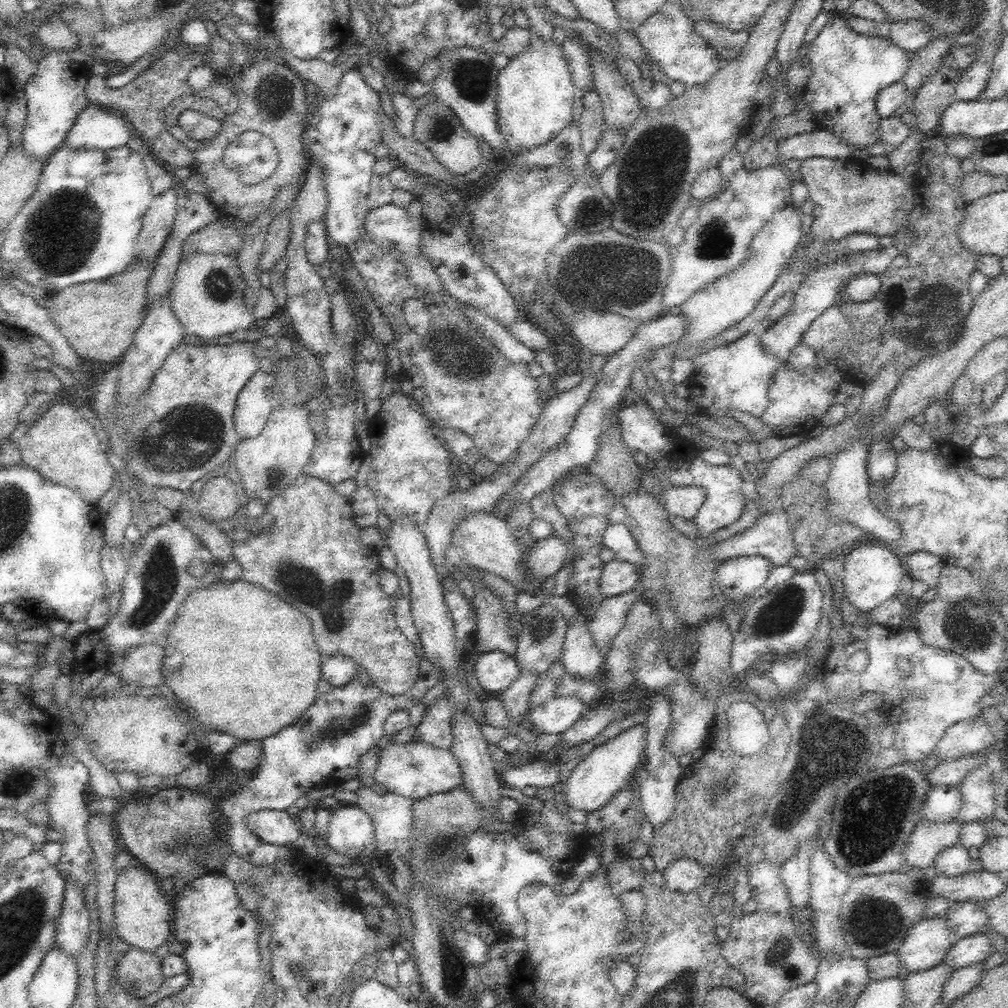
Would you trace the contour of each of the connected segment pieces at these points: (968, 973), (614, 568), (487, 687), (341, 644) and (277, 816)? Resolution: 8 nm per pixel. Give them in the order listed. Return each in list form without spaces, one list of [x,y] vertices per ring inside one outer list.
[[[979,964],[954,969],[954,972],[948,977],[948,981],[944,986],[942,998],[944,998],[947,1004],[950,1004],[963,994],[969,993],[970,990],[979,986],[986,971]]]
[[[613,558],[604,563],[602,574],[599,578],[599,589],[602,596],[617,597],[619,594],[636,590],[642,568],[631,562],[624,562]]]
[[[501,650],[480,653],[474,668],[484,693],[503,692],[516,680],[520,671],[515,656]]]
[[[303,473],[266,502],[266,512],[272,515],[273,520],[269,527],[255,531],[247,539],[233,538],[233,560],[241,566],[240,579],[244,582],[262,585],[308,614],[322,660],[336,655],[351,658],[366,668],[374,686],[384,694],[401,696],[419,678],[419,656],[397,627],[390,595],[384,593],[380,584],[379,570],[382,566],[378,550],[361,541],[361,528],[353,519],[350,503],[349,498],[336,494],[330,483]]]
[[[260,810],[246,816],[248,829],[261,842],[282,848],[292,846],[301,834],[298,820],[284,810]]]

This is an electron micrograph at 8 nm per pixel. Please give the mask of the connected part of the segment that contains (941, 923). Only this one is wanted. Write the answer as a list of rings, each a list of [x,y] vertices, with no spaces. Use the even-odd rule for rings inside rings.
[[[924,917],[904,934],[897,953],[900,966],[908,972],[928,970],[942,963],[946,952],[958,940],[958,935],[950,931],[946,917]]]

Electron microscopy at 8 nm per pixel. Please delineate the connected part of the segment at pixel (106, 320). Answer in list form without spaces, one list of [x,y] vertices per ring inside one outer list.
[[[154,262],[130,263],[126,270],[102,281],[84,282],[53,294],[48,313],[83,361],[116,364],[130,348],[148,309],[148,286]]]

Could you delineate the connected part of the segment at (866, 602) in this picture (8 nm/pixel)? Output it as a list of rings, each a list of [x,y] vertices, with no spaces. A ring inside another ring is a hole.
[[[875,539],[852,548],[845,556],[843,568],[844,592],[848,600],[862,611],[871,611],[885,600],[899,597],[907,578],[907,572],[902,568],[904,561],[892,548]]]

